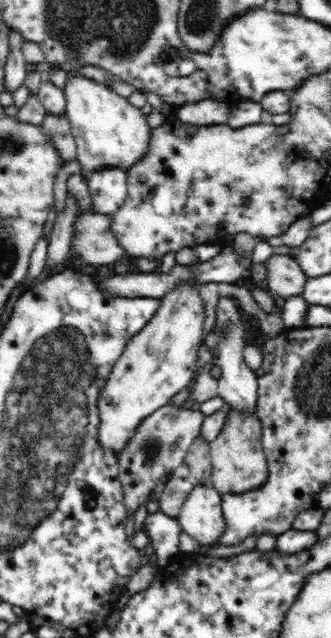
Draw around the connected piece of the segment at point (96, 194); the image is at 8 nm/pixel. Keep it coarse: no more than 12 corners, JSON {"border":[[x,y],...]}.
{"border":[[93,171],[94,212],[114,214],[128,197],[128,171]]}

